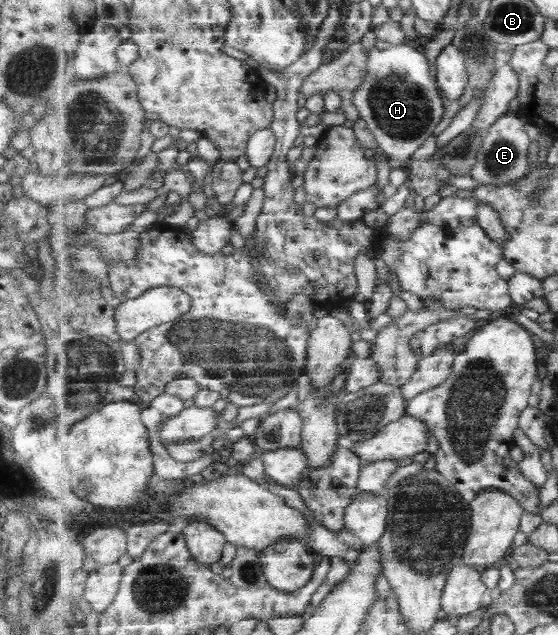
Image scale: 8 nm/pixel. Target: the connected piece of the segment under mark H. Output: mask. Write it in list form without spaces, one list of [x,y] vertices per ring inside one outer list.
[[[407,42],[392,46],[378,43],[368,50],[368,58],[369,76],[354,96],[354,106],[385,156],[401,163],[409,162],[411,156],[421,148],[421,144],[429,136],[434,136],[446,120],[446,100],[436,87],[437,82],[431,78],[431,66],[419,47]]]

